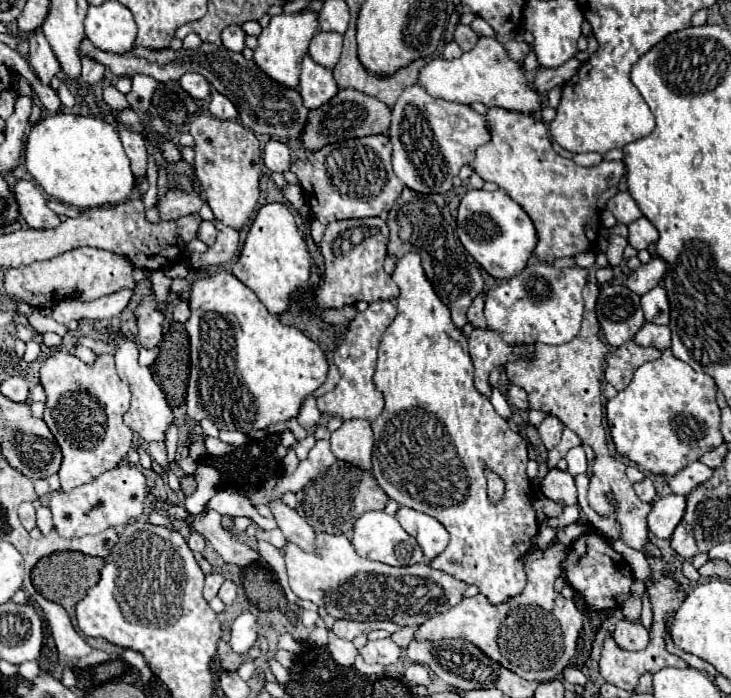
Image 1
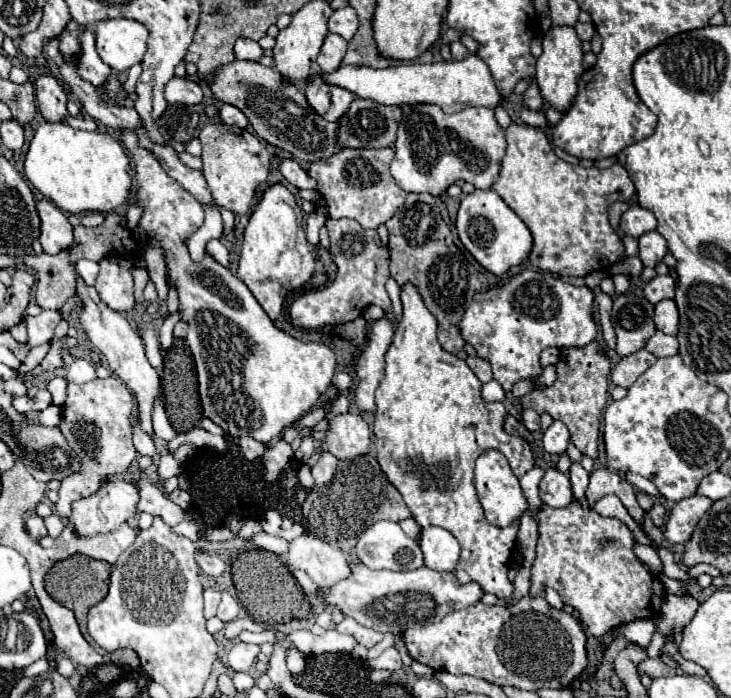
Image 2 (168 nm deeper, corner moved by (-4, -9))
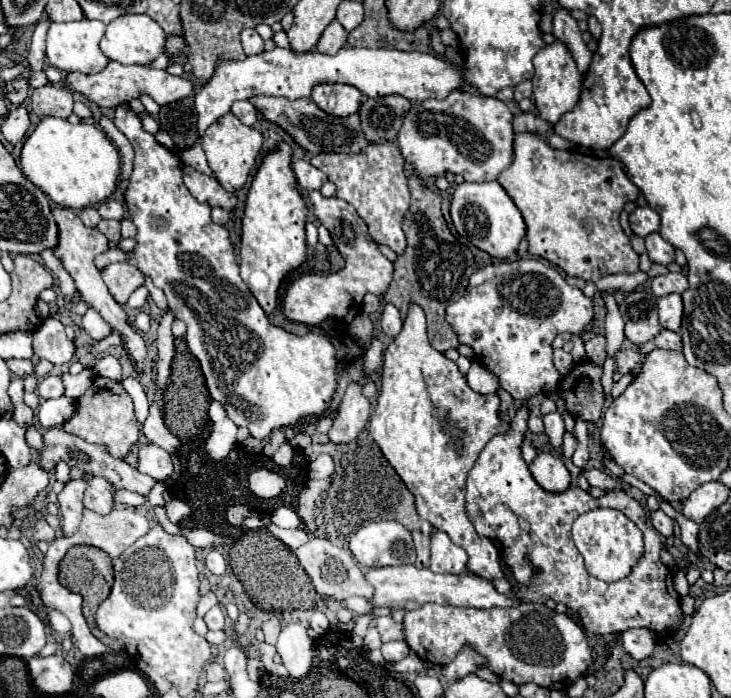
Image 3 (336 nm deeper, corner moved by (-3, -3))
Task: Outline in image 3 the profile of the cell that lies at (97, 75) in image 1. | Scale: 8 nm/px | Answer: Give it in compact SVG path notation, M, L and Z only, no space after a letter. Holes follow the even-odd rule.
M78 20L78 22L66 22L66 24L52 22L46 34L46 58L50 66L62 72L82 72L82 74L102 72L102 68L106 68L106 64L110 62L98 48L98 42L104 36L104 30L106 30L106 24L98 20Z

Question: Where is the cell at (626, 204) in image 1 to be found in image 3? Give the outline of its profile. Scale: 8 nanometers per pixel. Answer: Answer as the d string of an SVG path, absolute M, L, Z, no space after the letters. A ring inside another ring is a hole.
M650 206L636 208L636 210L630 214L630 228L632 228L634 234L646 238L648 234L658 232L658 228L660 228L660 216L658 216L658 212L652 210Z

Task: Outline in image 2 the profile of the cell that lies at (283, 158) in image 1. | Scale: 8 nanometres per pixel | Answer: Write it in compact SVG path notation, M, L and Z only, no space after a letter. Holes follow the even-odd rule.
M283 160L281 162L281 174L287 178L287 182L291 182L295 188L317 188L317 182L295 162L295 160Z

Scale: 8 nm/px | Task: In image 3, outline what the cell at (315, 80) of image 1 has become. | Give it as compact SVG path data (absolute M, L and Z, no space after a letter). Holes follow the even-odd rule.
M318 84L310 98L332 116L350 116L358 112L362 92L348 84Z

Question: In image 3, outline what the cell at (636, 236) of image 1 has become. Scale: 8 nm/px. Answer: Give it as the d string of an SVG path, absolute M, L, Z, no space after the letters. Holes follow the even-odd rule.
M658 232L646 236L646 252L652 262L656 264L670 264L674 260L674 246L668 244Z

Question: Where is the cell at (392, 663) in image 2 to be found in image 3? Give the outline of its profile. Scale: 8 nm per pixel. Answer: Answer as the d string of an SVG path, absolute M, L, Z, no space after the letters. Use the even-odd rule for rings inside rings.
M400 640L400 642L386 642L386 644L382 644L380 650L382 650L382 656L388 662L398 662L404 656L410 654L410 648L408 648L408 644L404 640Z

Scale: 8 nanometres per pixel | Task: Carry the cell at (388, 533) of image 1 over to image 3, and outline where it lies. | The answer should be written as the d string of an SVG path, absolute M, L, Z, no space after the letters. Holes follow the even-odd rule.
M380 520L362 526L350 538L350 552L358 564L368 568L414 564L416 560L410 532L394 520Z

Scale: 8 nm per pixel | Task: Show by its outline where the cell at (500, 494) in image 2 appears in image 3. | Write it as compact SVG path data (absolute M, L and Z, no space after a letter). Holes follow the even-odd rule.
M520 408L510 424L510 432L494 436L482 448L466 482L466 512L480 536L498 538L504 546L506 564L514 572L516 598L522 602L546 602L548 598L564 602L580 614L586 632L618 634L628 628L644 626L668 636L670 630L682 622L680 596L674 590L670 570L660 562L660 534L650 526L642 506L622 490L610 490L602 498L592 498L578 486L558 494L542 490L520 454L526 422L528 410ZM596 508L614 508L628 514L644 534L642 560L638 560L630 576L618 582L604 582L588 574L570 534L572 522L582 512Z

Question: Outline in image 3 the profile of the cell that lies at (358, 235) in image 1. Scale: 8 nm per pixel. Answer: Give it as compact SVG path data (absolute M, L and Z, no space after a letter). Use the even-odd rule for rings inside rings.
M318 190L308 192L310 202L314 204L316 218L330 230L330 236L334 238L334 246L344 256L346 266L336 274L326 276L300 276L294 280L284 296L284 316L288 320L316 326L324 322L326 318L340 318L350 322L352 316L356 316L362 308L362 298L372 292L376 296L384 296L386 288L392 280L394 266L392 262L380 252L378 244L370 238L366 222L358 216L358 212L344 200L332 196L324 198Z

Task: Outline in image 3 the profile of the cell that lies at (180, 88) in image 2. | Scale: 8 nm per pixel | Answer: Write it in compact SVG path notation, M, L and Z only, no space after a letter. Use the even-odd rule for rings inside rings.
M110 62L104 68L104 72L98 72L98 74L78 74L78 72L72 72L72 74L66 76L66 82L72 86L72 90L88 96L100 108L116 108L122 102L130 102L132 98L138 98L142 92L146 92L160 106L164 106L168 102L182 100L182 98L186 98L186 96L190 96L194 92L194 84L188 78L172 76L166 70L156 70L152 66L138 66L138 64L124 66L124 64L118 64L118 62Z

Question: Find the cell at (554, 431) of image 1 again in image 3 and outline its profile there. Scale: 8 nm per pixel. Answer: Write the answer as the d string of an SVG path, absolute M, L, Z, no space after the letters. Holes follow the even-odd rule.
M552 412L552 414L546 414L544 418L544 434L548 436L550 440L550 446L554 448L560 448L562 446L562 438L566 434L566 428L564 428L564 418L560 412Z

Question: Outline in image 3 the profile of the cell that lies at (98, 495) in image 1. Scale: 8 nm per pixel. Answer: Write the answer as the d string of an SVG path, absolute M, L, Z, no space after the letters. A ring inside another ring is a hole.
M90 478L84 492L84 508L98 514L110 514L114 510L114 492L116 488L108 480Z

